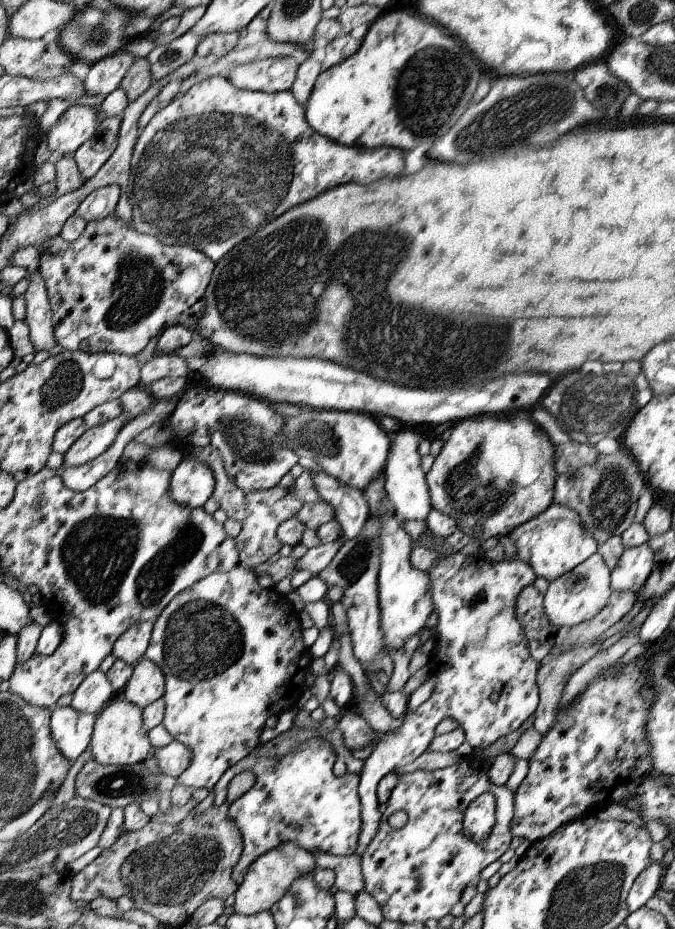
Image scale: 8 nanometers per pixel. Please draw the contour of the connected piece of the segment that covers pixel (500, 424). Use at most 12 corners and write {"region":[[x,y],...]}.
{"region":[[530,413],[454,423],[425,474],[472,540],[553,503],[554,444]]}

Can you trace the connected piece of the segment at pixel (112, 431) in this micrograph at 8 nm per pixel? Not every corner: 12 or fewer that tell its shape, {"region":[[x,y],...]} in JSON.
{"region":[[122,414],[86,429],[64,454],[62,470],[98,458],[127,421]]}

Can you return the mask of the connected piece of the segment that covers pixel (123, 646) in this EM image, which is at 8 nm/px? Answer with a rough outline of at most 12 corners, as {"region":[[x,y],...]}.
{"region":[[153,620],[135,624],[112,654],[136,665],[151,644]]}

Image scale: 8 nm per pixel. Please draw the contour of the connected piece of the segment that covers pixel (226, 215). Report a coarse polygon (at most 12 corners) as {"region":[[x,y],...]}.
{"region":[[191,86],[139,135],[134,228],[215,262],[403,150],[317,133],[291,90]]}

